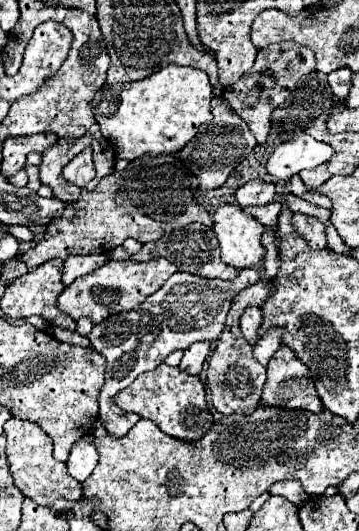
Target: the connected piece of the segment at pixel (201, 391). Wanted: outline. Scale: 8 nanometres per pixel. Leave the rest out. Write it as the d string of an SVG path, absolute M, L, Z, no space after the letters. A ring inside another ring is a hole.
M165 362L159 368L139 374L133 384L129 384L121 392L117 392L115 404L121 410L135 412L141 418L155 422L165 434L169 434L177 440L185 440L185 442L199 440L213 426L213 416L207 408L205 388L203 388L203 382L199 380L199 376L189 376L189 374L181 372L179 368L167 366Z

